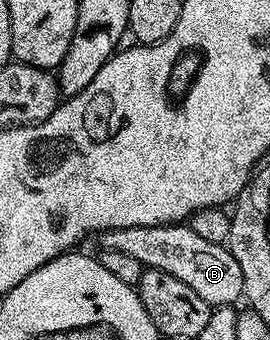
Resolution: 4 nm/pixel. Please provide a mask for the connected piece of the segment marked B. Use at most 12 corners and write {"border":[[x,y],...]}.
{"border":[[186,224],[110,228],[100,250],[170,272],[210,308],[244,298],[227,245]]}

